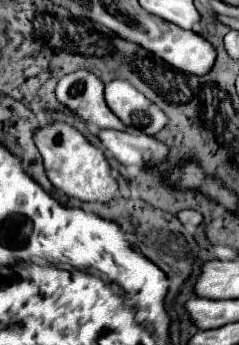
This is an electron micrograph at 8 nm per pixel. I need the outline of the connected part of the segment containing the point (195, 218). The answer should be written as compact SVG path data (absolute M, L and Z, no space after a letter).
M181 210L181 212L177 214L177 218L179 218L179 222L181 222L183 226L191 226L191 228L199 226L201 220L203 220L203 216L201 216L199 212L195 212L195 210Z

